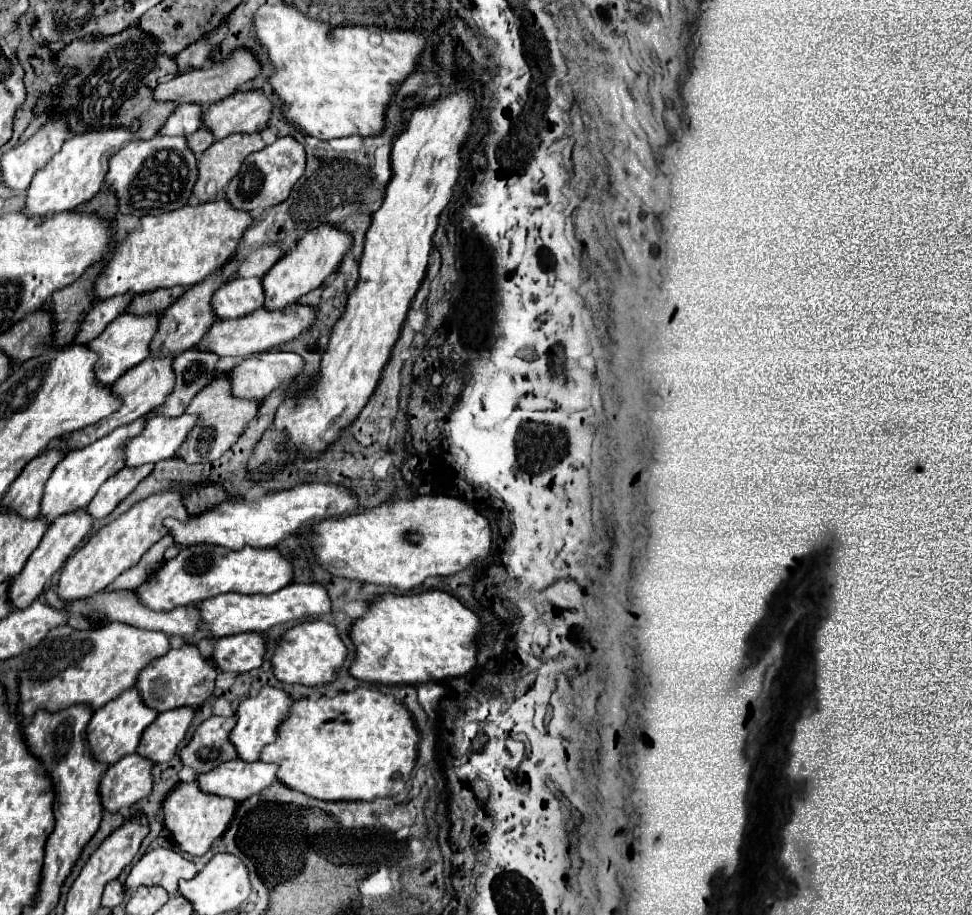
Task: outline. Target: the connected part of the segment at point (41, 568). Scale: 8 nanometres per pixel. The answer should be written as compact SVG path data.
M79 508L77 512L69 512L69 514L61 514L51 526L49 530L45 532L41 544L37 546L37 550L29 556L29 562L25 564L25 568L21 570L21 574L17 574L11 582L11 602L17 606L17 608L25 608L29 606L29 602L33 602L51 582L53 574L57 570L61 570L61 566L65 564L65 560L73 554L73 550L79 546L79 542L91 532L93 528L93 516L85 510L85 508Z

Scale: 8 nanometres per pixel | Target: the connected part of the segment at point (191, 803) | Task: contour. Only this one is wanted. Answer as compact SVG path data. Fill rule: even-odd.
M193 780L193 782L179 782L165 798L163 810L165 810L165 828L169 830L177 846L191 856L203 856L211 848L213 840L217 840L229 826L237 810L237 802L231 798L199 790L199 784Z

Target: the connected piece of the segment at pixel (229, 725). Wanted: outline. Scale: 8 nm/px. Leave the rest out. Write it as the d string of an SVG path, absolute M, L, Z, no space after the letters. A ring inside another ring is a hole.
M211 716L205 720L197 728L191 742L181 750L181 762L191 766L197 774L205 774L229 760L235 760L237 750L229 738L235 724L235 718L223 716Z

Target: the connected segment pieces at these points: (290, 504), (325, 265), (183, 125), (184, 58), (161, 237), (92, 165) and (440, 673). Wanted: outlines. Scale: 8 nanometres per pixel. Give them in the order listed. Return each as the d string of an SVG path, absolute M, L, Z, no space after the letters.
M311 482L311 484L299 484L289 490L269 492L263 498L251 502L223 502L215 506L209 512L203 512L199 518L189 518L187 522L177 520L165 520L165 526L169 528L169 534L175 538L175 542L183 546L191 544L219 544L231 550L239 550L243 546L253 548L273 548L285 538L293 536L303 524L307 522L319 522L327 518L339 518L343 514L351 514L359 510L359 494L343 484L331 484L331 482Z
M321 224L313 230L309 230L299 242L297 246L285 254L263 278L263 286L265 286L265 308L269 310L281 310L287 304L297 302L303 294L323 286L323 282L335 274L341 266L341 260L345 258L345 254L351 250L353 246L353 236L343 230L337 228L335 224Z
M185 104L179 106L169 120L165 122L165 126L159 130L159 134L169 134L169 136L189 136L195 130L199 130L203 124L203 108L197 104Z
M221 22L221 26L217 30L205 34L203 38L199 38L191 46L187 46L183 52L179 52L179 56L177 56L179 72L185 70L187 66L193 66L193 68L209 66L209 54L225 38L225 34L227 34L227 22Z
M227 198L203 202L197 206L185 206L159 216L145 216L141 230L131 232L119 242L105 274L95 284L95 296L99 300L111 298L123 292L139 294L143 290L195 286L209 274L221 270L229 262L255 218L237 210Z
M133 120L129 126L103 126L97 134L75 134L63 144L63 148L41 168L27 190L27 216L47 216L51 212L65 212L77 208L81 202L91 200L107 174L109 158L131 142L141 128L139 120Z
M443 590L417 594L385 594L371 602L367 616L351 628L357 658L351 676L371 684L427 684L461 678L475 668L477 640L485 626L481 618Z

